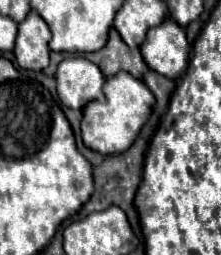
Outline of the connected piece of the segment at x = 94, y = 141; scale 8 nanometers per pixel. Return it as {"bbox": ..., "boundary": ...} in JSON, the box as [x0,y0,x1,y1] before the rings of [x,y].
{"bbox":[81,71,155,153],"boundary":[[[119,71],[117,75],[109,77],[103,85],[105,99],[93,99],[83,109],[83,121],[81,121],[81,137],[85,147],[99,151],[99,153],[121,153],[123,149],[129,149],[135,141],[137,133],[149,119],[151,107],[155,103],[155,95],[147,89],[147,85],[133,77],[127,71]]]}

